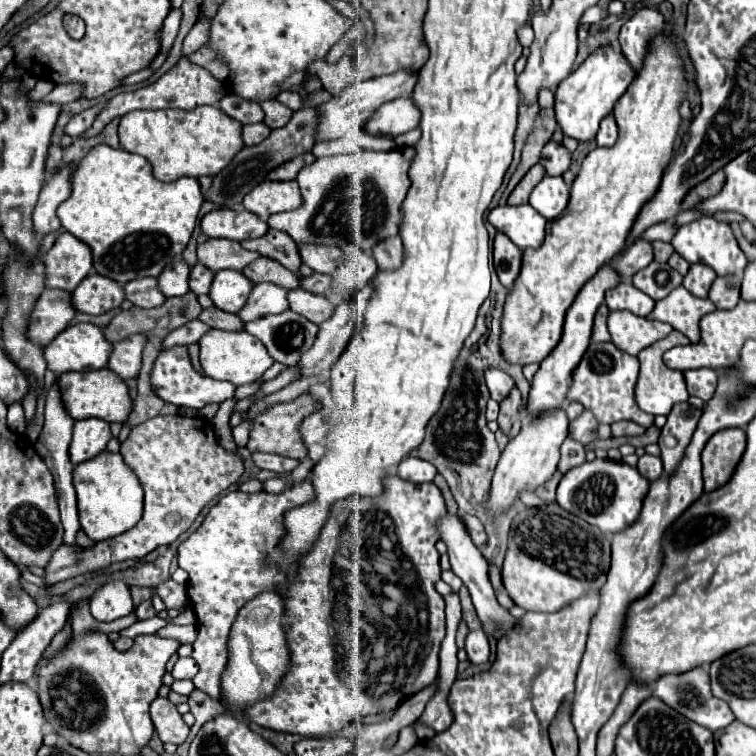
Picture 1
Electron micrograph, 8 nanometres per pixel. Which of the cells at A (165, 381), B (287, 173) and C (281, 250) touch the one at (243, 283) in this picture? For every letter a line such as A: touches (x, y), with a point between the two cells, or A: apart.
A: apart
B: apart
C: apart

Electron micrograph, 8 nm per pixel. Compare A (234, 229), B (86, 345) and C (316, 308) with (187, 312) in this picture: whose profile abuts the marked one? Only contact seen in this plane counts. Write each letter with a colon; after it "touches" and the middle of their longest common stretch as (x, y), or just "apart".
A: apart
B: touches (106, 337)
C: apart

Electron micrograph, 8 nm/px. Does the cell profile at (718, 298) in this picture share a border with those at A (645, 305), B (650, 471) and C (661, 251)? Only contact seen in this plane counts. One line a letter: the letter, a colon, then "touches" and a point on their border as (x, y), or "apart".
A: apart
B: apart
C: apart

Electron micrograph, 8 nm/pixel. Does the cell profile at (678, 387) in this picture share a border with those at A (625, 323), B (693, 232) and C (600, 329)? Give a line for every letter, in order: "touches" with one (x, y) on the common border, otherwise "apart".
A: touches (655, 342)
B: apart
C: apart

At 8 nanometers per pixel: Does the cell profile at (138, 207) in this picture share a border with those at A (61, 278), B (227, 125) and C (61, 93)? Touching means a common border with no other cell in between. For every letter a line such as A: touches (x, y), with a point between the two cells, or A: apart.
A: touches (82, 242)
B: touches (152, 168)
C: apart

